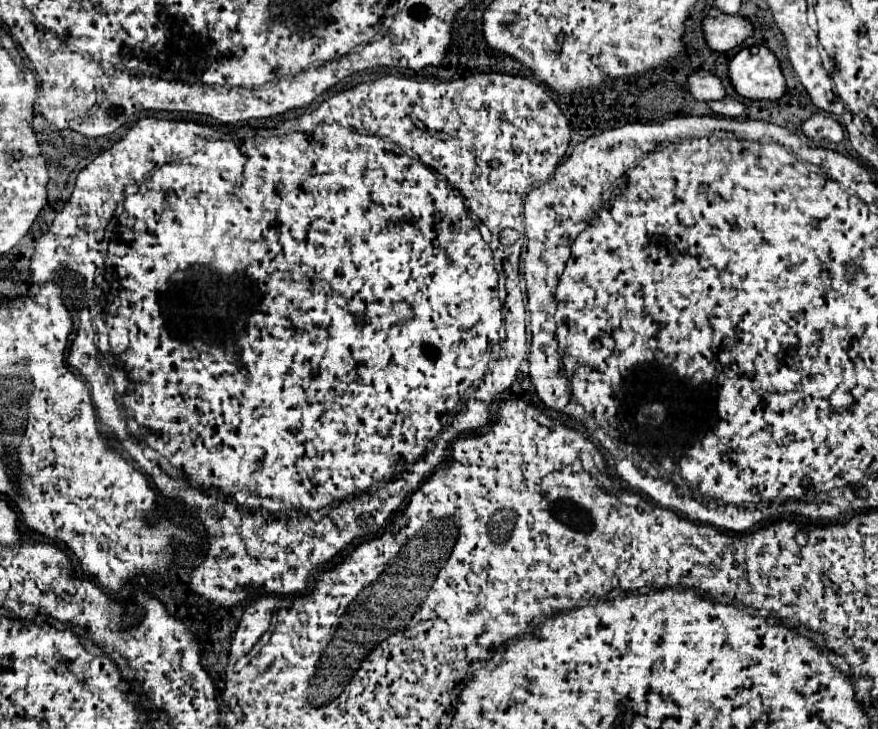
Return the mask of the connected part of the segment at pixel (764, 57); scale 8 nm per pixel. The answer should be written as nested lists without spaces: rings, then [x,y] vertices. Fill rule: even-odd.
[[[766,46],[742,48],[730,60],[728,76],[736,92],[744,98],[776,100],[786,92],[780,62]]]

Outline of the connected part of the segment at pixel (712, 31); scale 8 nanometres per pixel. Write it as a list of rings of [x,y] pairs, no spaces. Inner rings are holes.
[[[710,10],[702,22],[706,42],[716,52],[728,52],[740,46],[754,32],[754,24],[740,14]]]

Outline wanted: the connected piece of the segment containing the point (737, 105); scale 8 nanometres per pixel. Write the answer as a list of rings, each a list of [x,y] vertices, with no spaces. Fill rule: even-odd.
[[[726,96],[726,98],[722,98],[722,100],[716,100],[716,102],[708,102],[708,106],[710,106],[710,110],[712,110],[714,114],[730,116],[730,118],[738,118],[738,116],[742,116],[742,114],[746,112],[744,102],[740,102],[740,100],[736,100],[736,98],[730,98],[730,96]]]

